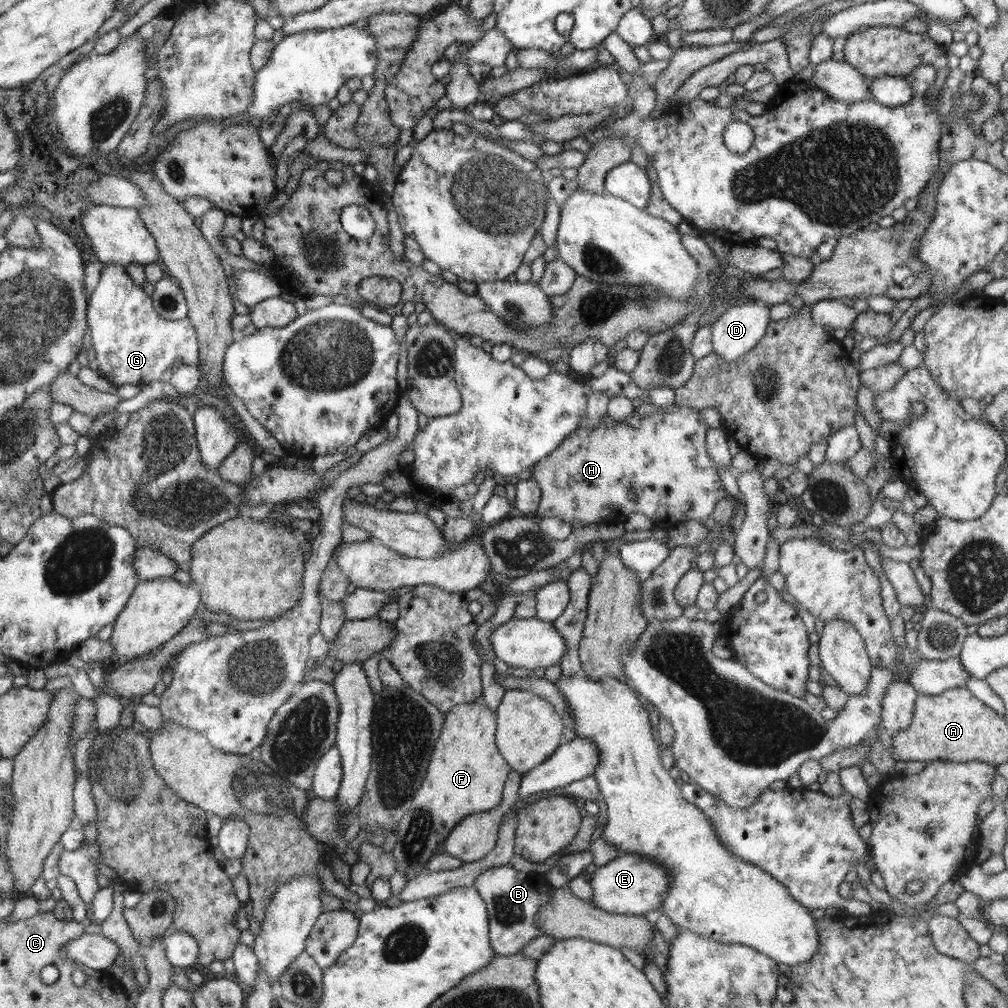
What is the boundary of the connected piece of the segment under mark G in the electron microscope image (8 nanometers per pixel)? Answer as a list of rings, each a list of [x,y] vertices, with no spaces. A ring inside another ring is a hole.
[[[104,264],[100,272],[99,283],[88,299],[87,321],[92,339],[92,347],[96,351],[97,372],[116,386],[130,384],[141,388],[150,382],[160,381],[164,372],[178,365],[198,366],[199,346],[196,329],[187,317],[182,320],[162,318],[153,307],[151,296],[144,292],[142,286],[134,284],[126,274],[123,266]]]

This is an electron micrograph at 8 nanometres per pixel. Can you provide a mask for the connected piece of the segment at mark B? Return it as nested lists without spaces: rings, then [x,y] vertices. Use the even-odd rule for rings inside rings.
[[[505,864],[490,868],[476,878],[473,887],[486,904],[490,927],[490,946],[496,955],[508,956],[520,953],[531,940],[542,936],[544,931],[538,927],[540,909],[550,902],[555,887],[538,872],[518,872]]]

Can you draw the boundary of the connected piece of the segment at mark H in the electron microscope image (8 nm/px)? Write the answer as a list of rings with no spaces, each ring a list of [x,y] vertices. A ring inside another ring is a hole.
[[[677,405],[665,409],[634,408],[623,422],[614,423],[606,416],[594,431],[578,428],[560,442],[556,450],[533,465],[532,478],[541,489],[541,502],[531,517],[539,524],[546,517],[560,518],[573,528],[608,520],[620,526],[632,512],[646,515],[654,526],[665,530],[687,520],[705,521],[714,512],[718,501],[729,498],[707,452],[705,437],[708,430],[702,412]],[[630,487],[636,491],[636,501],[628,495]]]

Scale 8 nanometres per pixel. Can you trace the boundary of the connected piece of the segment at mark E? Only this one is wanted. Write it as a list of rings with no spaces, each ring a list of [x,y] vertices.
[[[619,854],[605,866],[598,867],[589,884],[593,890],[591,905],[594,907],[608,914],[653,917],[670,889],[671,877],[656,862],[642,857],[641,854]]]

